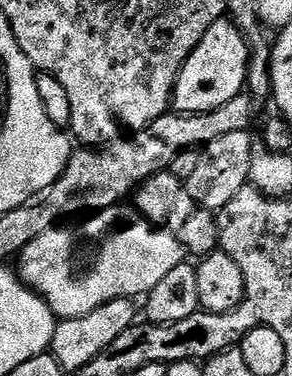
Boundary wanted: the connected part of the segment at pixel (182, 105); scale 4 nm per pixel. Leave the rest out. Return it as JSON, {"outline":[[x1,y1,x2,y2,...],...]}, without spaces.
{"outline":[[222,19,211,23,207,35,191,51,191,55,183,63,183,67,177,76,177,86,173,89,172,112,184,113,206,113,215,111,223,107,223,103,231,103,231,99,242,96,249,80,249,45,245,42,245,37,237,29,236,25,228,19]]}

